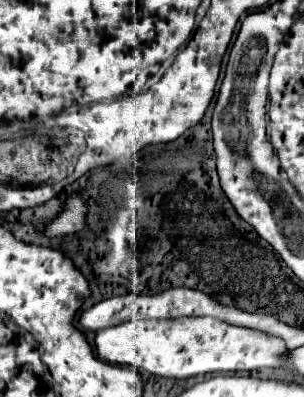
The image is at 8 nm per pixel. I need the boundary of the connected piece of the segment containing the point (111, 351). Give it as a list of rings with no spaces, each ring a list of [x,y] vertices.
[[[179,318],[177,322],[149,322],[149,320],[131,320],[119,326],[97,330],[95,348],[101,360],[125,366],[133,366],[137,370],[147,370],[149,374],[165,376],[165,378],[189,378],[207,372],[251,372],[257,368],[279,368],[283,366],[279,356],[287,352],[285,342],[281,338],[273,338],[249,328],[231,326],[219,322],[215,318]]]

